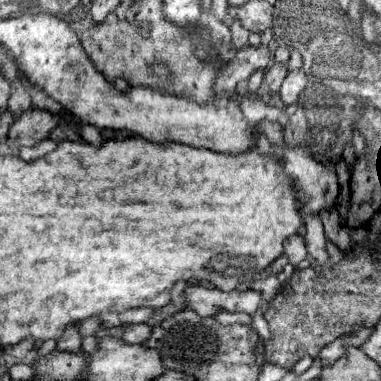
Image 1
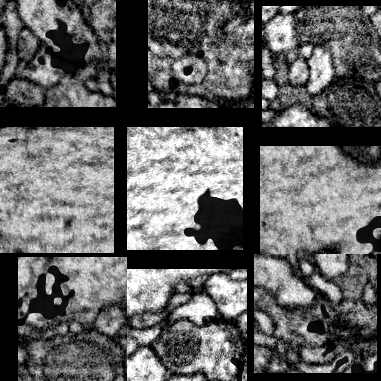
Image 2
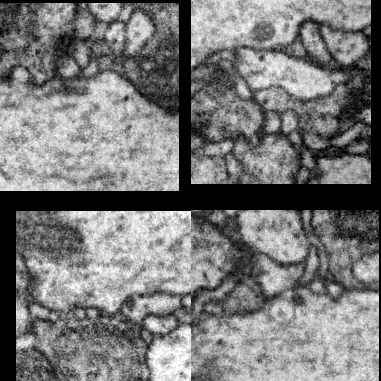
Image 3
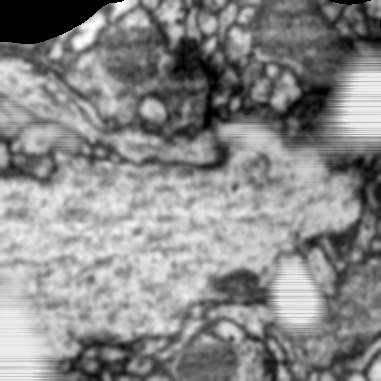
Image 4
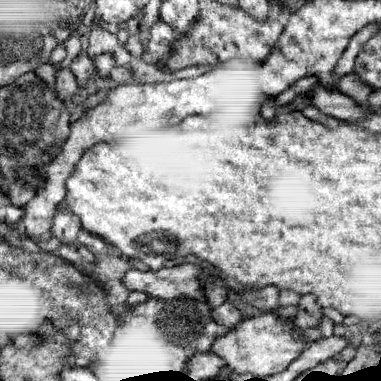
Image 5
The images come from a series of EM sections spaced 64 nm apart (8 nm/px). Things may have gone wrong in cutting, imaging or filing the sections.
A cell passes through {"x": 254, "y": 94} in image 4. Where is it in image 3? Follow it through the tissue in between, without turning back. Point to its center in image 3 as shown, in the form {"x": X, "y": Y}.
{"x": 115, "y": 36}

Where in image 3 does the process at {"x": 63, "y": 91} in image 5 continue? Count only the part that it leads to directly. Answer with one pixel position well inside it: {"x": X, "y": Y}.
{"x": 141, "y": 27}

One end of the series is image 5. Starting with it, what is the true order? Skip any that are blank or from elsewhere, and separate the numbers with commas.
5, 1, 4, 2, 3

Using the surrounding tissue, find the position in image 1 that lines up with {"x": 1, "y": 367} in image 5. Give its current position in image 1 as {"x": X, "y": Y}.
{"x": 367, "y": 373}

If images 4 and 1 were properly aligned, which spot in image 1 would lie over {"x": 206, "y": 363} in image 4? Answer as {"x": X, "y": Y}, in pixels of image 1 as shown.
{"x": 189, "y": 341}

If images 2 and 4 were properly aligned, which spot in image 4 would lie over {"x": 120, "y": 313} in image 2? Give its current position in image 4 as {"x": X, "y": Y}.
{"x": 109, "y": 351}

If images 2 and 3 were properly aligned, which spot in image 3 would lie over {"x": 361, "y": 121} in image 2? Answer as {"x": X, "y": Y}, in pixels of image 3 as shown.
{"x": 171, "y": 97}

